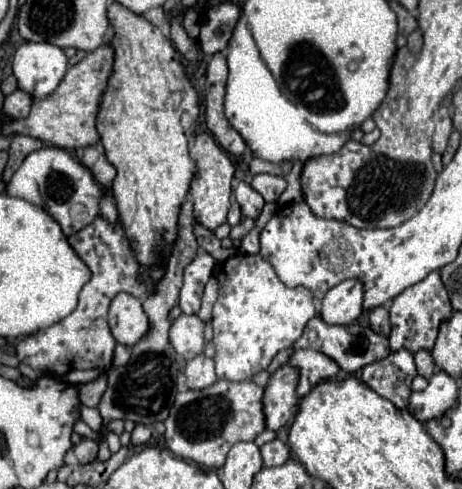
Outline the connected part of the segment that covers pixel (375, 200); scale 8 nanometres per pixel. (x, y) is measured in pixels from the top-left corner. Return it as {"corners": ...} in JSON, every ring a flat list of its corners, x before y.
{"corners":[[407,47,397,49,393,67,389,71,387,97,373,113,373,119,377,121,377,125,381,123,379,125,381,137,377,139,377,143,373,143,371,147,365,147,365,145,355,145,355,141,350,140,333,155,319,155,319,157,311,157,309,161,305,161,305,167,301,173,301,185,303,185,305,201,311,207,311,211,315,211,315,215,325,217,325,219,339,219,339,221,345,221,345,223,349,223,353,227,361,227,361,229,397,227,403,221,411,219,431,197,433,185,437,179,437,173,431,165,431,143,425,137,417,139,415,135,403,131,403,127,401,127,401,117,407,111,405,73,411,69,413,63,415,63,415,57,409,53]]}

